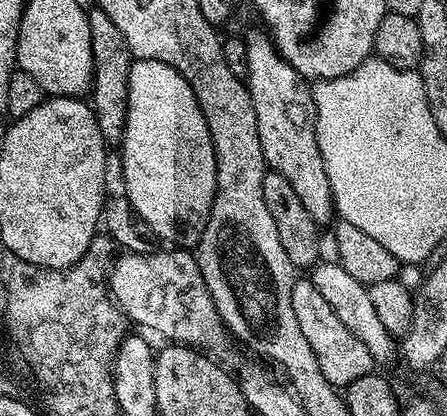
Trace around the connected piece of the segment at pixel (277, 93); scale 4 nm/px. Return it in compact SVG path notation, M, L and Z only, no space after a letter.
M267 32L247 34L246 48L243 50L246 55L246 67L248 75L246 84L250 91L250 99L254 103L254 115L258 119L258 139L262 143L262 155L264 156L264 164L271 172L282 175L286 179L290 179L290 187L294 187L295 193L298 195L302 207L306 207L306 211L310 211L310 219L314 219L317 225L327 226L328 220L331 222L334 217L334 206L332 203L332 192L330 191L330 179L326 179L326 163L322 163L322 151L318 151L318 139L316 138L316 108L314 107L314 99L312 98L312 85L302 75L298 75L298 71L294 71L294 67L290 67L290 63L286 63L286 59L276 49L276 45L272 42L272 38Z

